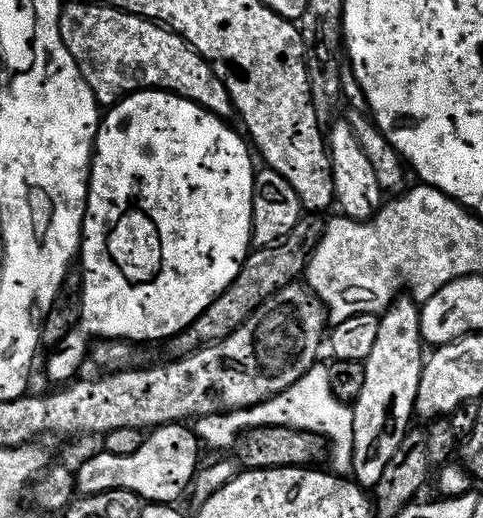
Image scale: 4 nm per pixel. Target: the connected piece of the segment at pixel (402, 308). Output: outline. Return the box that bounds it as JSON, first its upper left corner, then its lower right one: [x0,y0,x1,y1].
[352,297,424,489]

